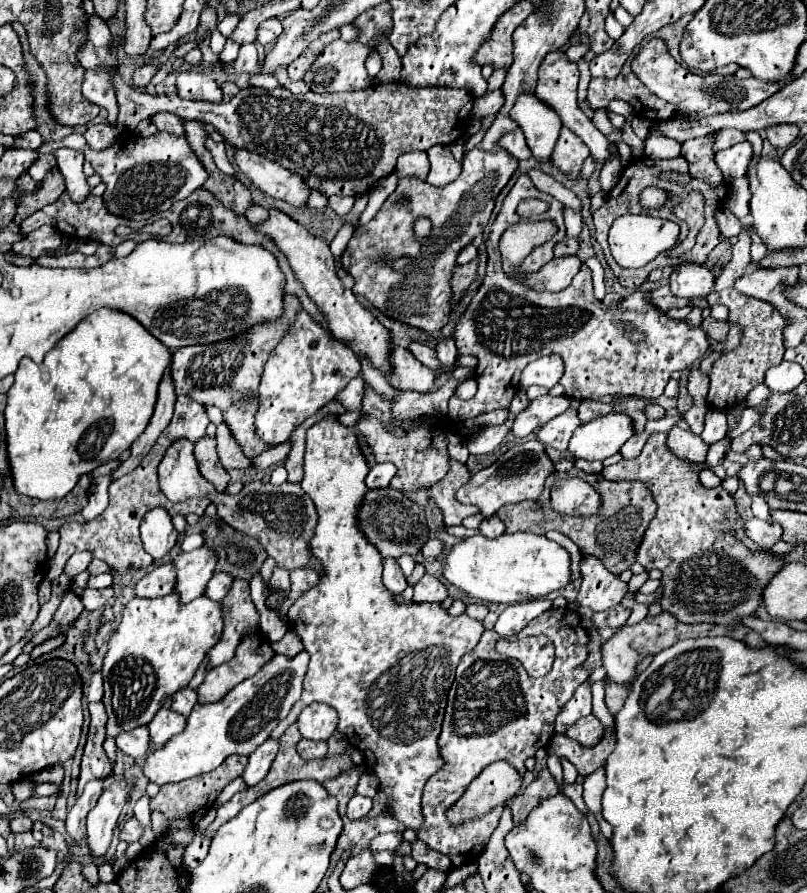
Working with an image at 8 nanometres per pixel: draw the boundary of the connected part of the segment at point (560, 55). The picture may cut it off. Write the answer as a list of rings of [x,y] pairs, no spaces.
[[[553,51],[549,53],[543,63],[541,63],[541,69],[539,69],[539,81],[537,81],[537,87],[535,87],[535,97],[539,101],[543,101],[545,105],[549,105],[563,121],[565,127],[569,127],[573,133],[577,133],[585,143],[587,147],[591,149],[591,155],[595,161],[599,163],[605,163],[607,155],[609,155],[609,141],[607,137],[593,125],[593,121],[583,113],[583,109],[577,105],[577,83],[579,83],[579,69],[577,69],[577,63],[571,63],[567,61],[565,53],[563,51]]]

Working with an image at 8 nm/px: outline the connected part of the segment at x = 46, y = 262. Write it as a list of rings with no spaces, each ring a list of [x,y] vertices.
[[[65,253],[57,257],[39,257],[35,259],[35,265],[41,267],[97,267],[97,257],[85,257],[81,253]]]

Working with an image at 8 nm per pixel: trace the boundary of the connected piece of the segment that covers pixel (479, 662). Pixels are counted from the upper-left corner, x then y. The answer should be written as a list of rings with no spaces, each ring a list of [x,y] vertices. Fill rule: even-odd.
[[[549,609],[537,619],[533,619],[518,638],[545,635],[555,645],[555,663],[545,677],[533,679],[527,675],[525,667],[507,659],[495,651],[499,635],[485,631],[479,643],[461,657],[457,665],[455,681],[449,689],[449,701],[445,711],[445,723],[439,737],[441,755],[445,767],[429,779],[423,791],[423,815],[425,825],[419,829],[419,839],[431,849],[441,851],[451,859],[453,865],[463,865],[477,855],[481,855],[491,833],[495,831],[504,807],[498,805],[481,819],[473,819],[461,827],[453,827],[445,819],[445,809],[455,803],[467,789],[467,785],[489,765],[505,759],[518,770],[523,778],[527,769],[525,761],[537,753],[537,745],[547,747],[555,733],[555,719],[563,705],[573,697],[573,691],[587,679],[589,671],[581,667],[587,657],[587,629],[581,625],[579,615],[569,609]],[[537,709],[537,711],[535,711]]]

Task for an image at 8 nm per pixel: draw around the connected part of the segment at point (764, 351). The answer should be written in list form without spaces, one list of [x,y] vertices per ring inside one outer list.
[[[727,289],[727,291],[721,291],[721,293],[711,293],[707,297],[709,305],[715,305],[715,303],[721,303],[721,305],[727,305],[729,307],[729,321],[731,323],[739,323],[743,327],[743,341],[737,349],[733,349],[731,353],[725,353],[721,355],[715,365],[713,365],[713,371],[709,373],[709,379],[711,379],[711,385],[709,385],[709,395],[707,395],[707,401],[715,407],[715,409],[729,409],[741,401],[745,401],[747,393],[765,381],[765,371],[769,367],[775,367],[783,361],[783,353],[785,353],[785,347],[783,347],[783,327],[785,327],[785,317],[769,303],[765,301],[759,301],[755,297],[747,297],[747,295],[741,295],[739,291],[735,289]]]

